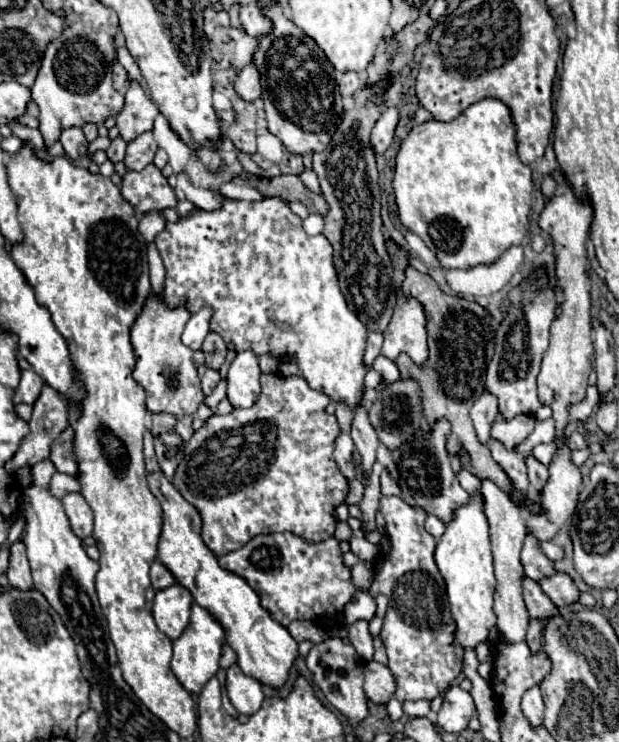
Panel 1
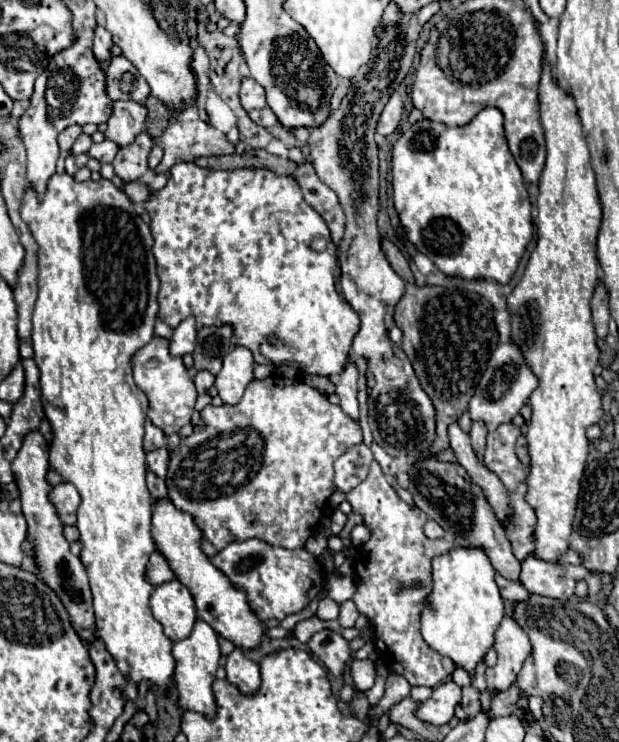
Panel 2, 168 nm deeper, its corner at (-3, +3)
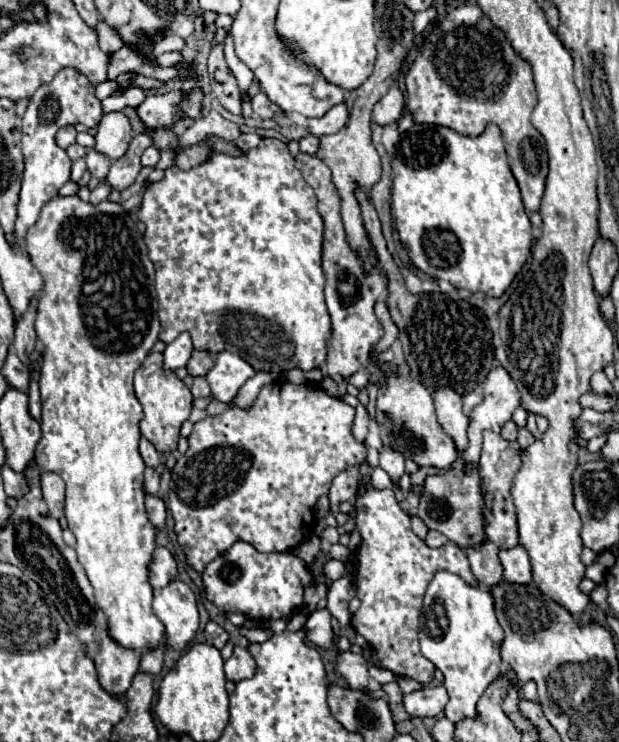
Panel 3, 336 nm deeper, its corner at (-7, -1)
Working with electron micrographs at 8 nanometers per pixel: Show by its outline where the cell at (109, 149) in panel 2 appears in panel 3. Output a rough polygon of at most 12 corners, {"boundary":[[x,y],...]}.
{"boundary":[[88,150],[86,166],[92,176],[104,180],[112,160]]}

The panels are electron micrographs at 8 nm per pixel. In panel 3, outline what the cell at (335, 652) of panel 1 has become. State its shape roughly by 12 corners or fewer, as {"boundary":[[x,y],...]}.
{"boundary":[[310,612],[306,638],[324,650],[334,648],[330,612]]}

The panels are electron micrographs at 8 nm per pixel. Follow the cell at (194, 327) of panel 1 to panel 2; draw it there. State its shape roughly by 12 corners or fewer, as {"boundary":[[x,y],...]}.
{"boundary":[[186,318],[170,338],[172,356],[192,354],[196,320]]}

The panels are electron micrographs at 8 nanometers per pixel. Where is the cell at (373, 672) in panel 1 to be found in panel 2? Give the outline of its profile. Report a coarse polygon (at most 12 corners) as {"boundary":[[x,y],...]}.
{"boundary":[[352,660],[350,674],[360,692],[376,680],[372,660]]}

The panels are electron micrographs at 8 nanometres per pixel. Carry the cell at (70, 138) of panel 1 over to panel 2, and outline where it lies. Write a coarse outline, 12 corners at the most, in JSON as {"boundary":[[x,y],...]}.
{"boundary":[[68,126],[58,144],[62,152],[70,152],[76,138],[82,134],[80,126]]}

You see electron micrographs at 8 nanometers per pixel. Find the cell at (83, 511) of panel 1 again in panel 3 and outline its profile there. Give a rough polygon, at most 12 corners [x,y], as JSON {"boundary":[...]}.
{"boundary":[[56,472],[40,482],[50,514],[64,516],[64,482]]}

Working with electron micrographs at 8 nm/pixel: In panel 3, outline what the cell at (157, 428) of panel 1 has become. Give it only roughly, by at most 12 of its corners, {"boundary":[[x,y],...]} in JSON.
{"boundary":[[140,438],[140,456],[144,464],[156,468],[160,454],[148,440]]}

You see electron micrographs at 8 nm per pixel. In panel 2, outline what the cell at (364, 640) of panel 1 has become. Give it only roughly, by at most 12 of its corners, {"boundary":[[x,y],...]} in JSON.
{"boundary":[[352,600],[340,606],[338,622],[344,628],[356,624],[358,608]]}

